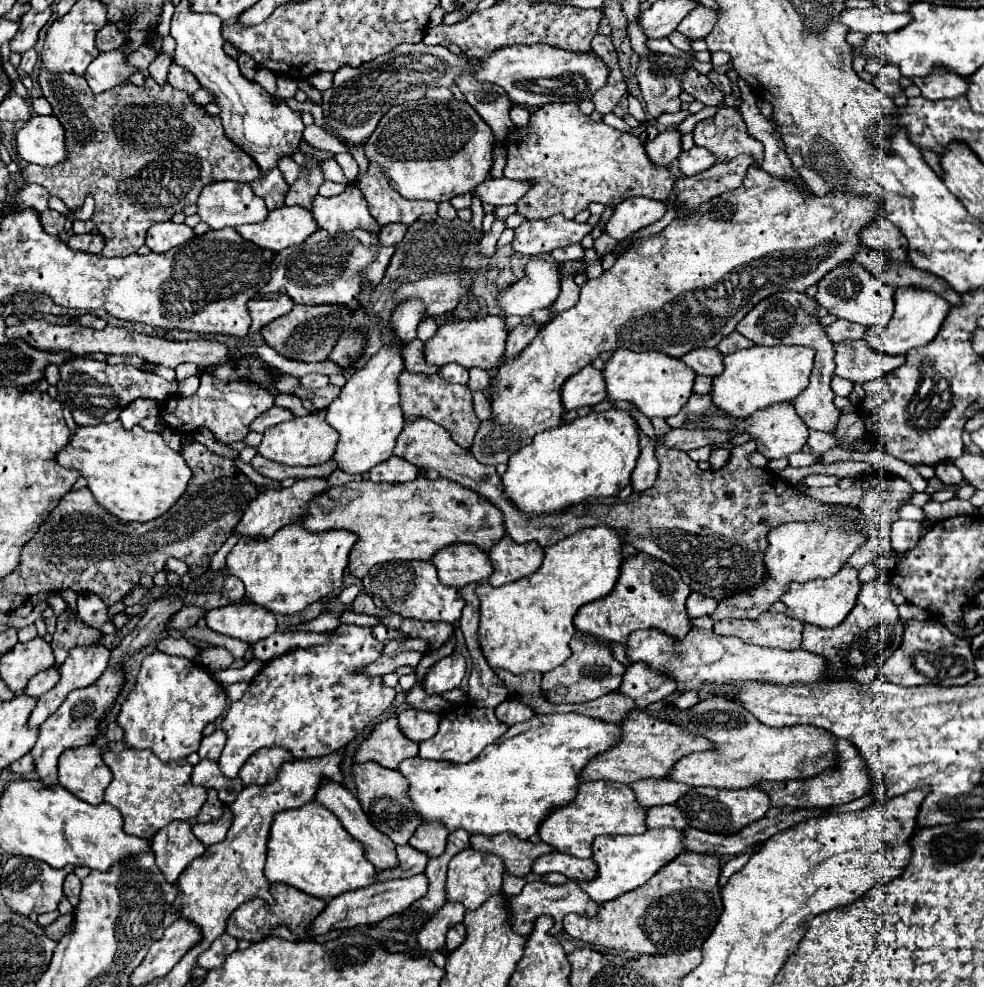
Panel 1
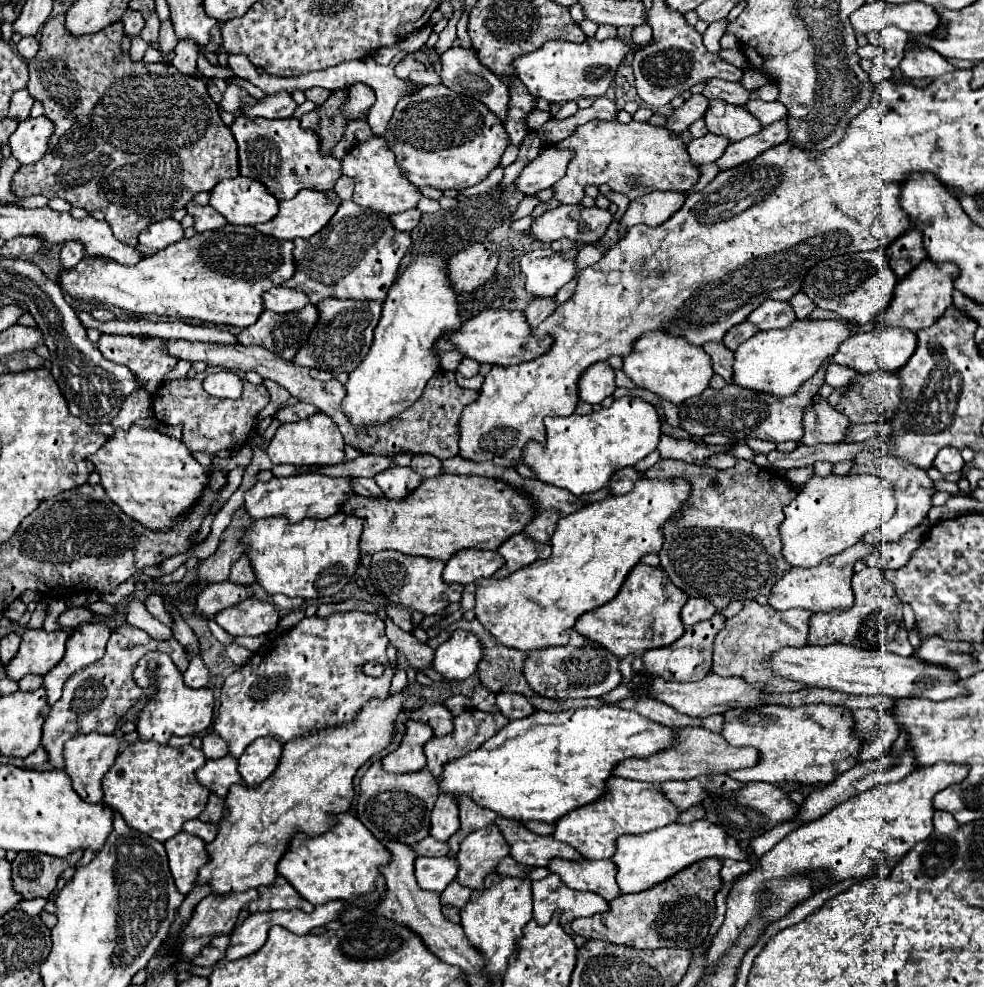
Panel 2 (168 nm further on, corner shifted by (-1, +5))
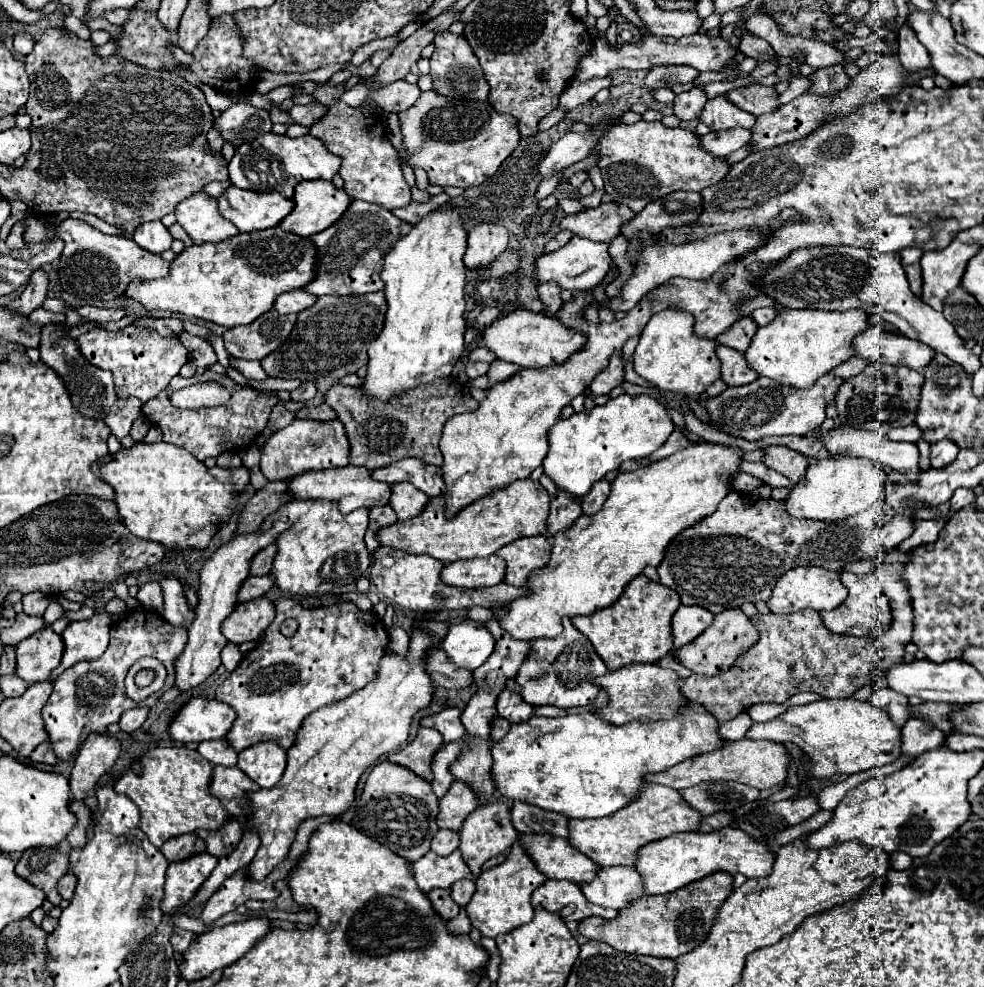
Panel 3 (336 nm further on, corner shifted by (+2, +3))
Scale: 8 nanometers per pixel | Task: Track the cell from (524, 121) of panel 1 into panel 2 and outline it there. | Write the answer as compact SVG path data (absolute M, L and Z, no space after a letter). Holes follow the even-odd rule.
M534 108L534 112L530 112L530 116L526 116L526 128L528 130L538 130L548 120L550 120L550 114L548 112L542 112L542 110Z

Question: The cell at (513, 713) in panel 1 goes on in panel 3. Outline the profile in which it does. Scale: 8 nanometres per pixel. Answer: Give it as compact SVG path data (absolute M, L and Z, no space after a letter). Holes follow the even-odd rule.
M503 690L497 698L497 714L501 718L507 718L511 724L517 724L517 722L525 722L533 714L533 706L523 702L519 692Z

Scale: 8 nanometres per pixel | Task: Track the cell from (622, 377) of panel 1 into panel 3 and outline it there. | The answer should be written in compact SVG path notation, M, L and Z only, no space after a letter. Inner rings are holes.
M665 308L659 314L653 314L633 354L635 372L663 390L677 390L689 396L703 394L709 384L721 378L721 360L715 352L717 340L699 338L693 332L693 324L695 318L679 308Z

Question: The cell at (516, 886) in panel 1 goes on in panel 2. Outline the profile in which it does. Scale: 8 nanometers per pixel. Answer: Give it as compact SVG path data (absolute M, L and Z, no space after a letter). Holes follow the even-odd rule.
M510 855L506 856L499 862L496 871L503 876L525 877L528 875L525 868L517 863Z

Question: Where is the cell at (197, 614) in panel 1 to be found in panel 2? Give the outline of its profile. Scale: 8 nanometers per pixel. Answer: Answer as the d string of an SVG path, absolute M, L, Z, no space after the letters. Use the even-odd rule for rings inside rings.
M220 582L210 584L206 590L202 590L196 598L196 612L206 618L214 618L220 610L234 606L246 598L252 596L252 590L246 586L238 586L232 582Z

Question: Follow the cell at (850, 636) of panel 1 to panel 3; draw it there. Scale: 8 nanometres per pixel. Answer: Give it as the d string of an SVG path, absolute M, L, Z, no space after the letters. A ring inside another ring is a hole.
M841 572L841 584L847 588L847 600L837 606L831 612L821 612L823 624L827 630L835 632L835 634L845 634L845 636L873 636L877 638L877 630L889 626L891 622L891 606L889 606L889 598L885 596L879 580L875 578L875 574L869 576L857 576L851 572Z

